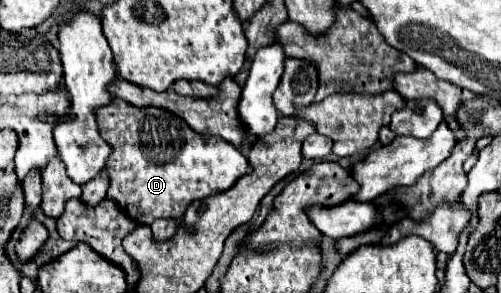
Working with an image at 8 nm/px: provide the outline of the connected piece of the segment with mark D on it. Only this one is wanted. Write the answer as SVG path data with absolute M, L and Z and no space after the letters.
M117 100L97 112L99 118L99 132L103 140L113 146L113 154L107 160L107 176L109 176L109 190L107 198L117 202L119 208L139 224L151 224L157 218L183 218L185 208L199 198L207 198L215 192L223 192L231 188L241 176L251 172L249 160L227 140L218 136L202 136L191 130L183 118L171 114L163 108L147 106L131 106L125 100Z

